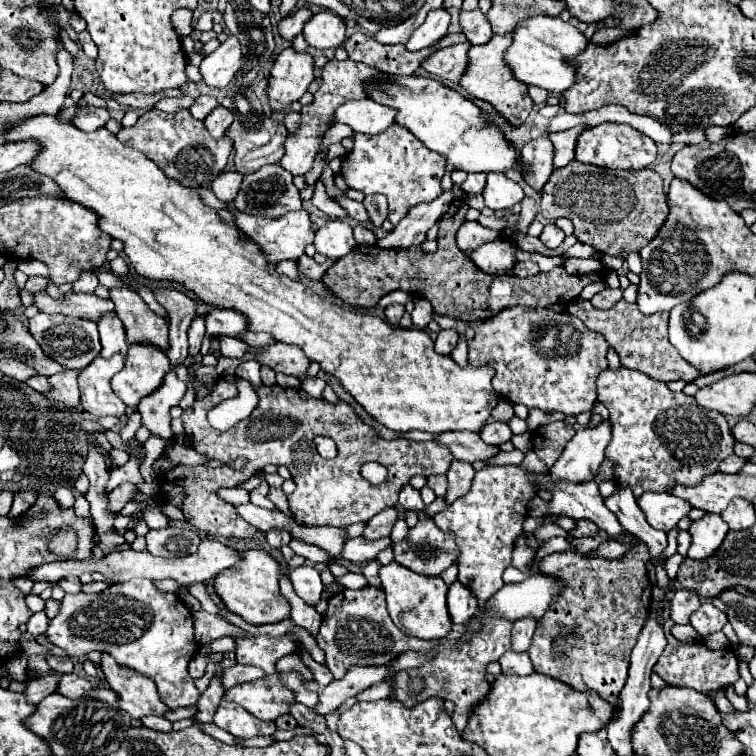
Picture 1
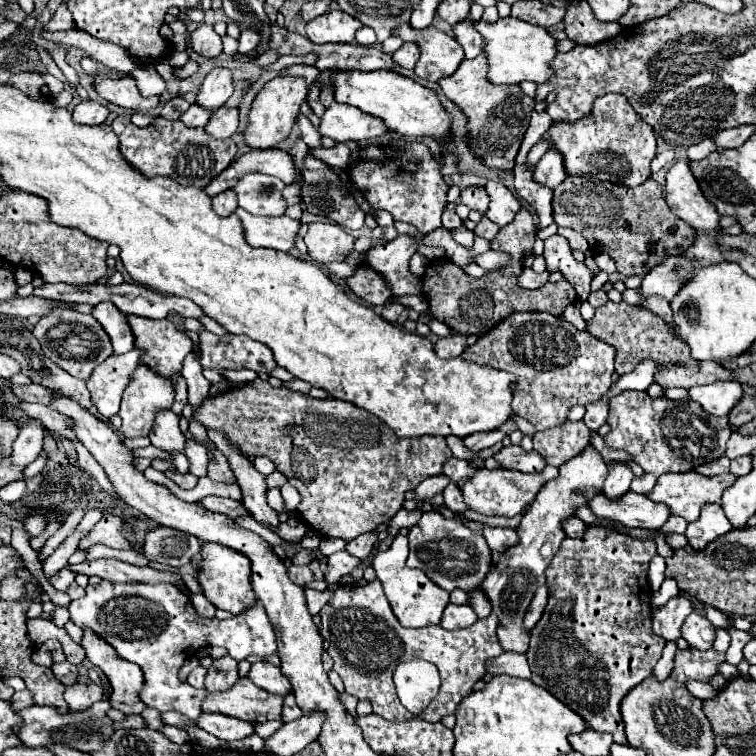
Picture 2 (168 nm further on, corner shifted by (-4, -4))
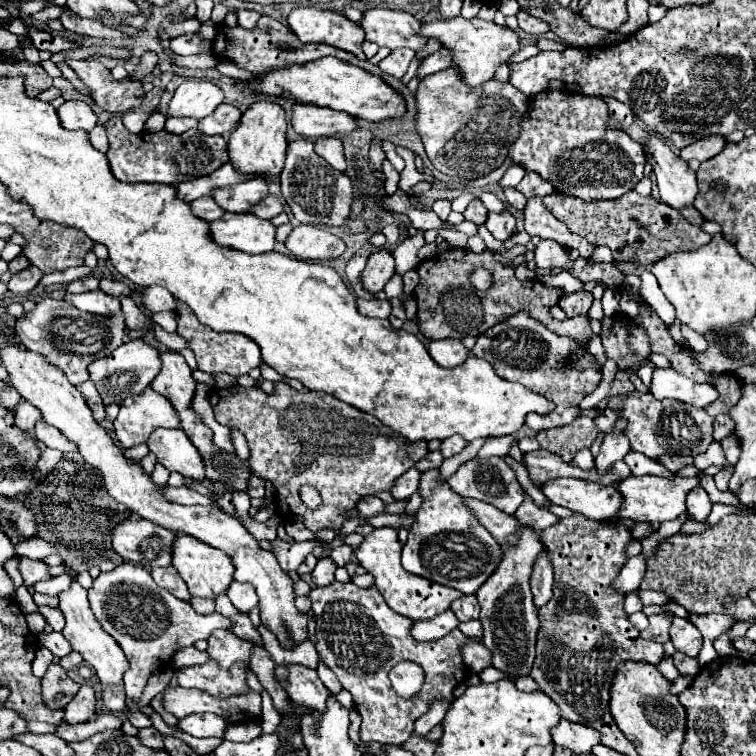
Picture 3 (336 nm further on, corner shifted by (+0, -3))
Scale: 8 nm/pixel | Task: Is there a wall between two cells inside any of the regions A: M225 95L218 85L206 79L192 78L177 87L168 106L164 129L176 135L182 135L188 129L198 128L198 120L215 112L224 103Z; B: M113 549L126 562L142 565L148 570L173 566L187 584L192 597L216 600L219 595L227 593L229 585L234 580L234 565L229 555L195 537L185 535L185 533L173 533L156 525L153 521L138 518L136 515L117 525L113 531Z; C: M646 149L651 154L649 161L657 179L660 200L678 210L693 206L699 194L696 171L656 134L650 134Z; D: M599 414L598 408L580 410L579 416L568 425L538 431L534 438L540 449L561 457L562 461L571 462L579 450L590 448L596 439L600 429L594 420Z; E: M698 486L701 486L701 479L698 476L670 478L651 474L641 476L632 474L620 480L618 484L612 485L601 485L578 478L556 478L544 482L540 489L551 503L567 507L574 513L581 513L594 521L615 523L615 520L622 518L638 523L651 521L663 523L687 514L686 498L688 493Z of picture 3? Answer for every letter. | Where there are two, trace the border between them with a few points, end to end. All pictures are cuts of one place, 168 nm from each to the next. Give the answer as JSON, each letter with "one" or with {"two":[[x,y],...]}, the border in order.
{"A":{"two":[[167,117],[189,116],[198,119]]},"B":{"two":[[176,533],[172,543],[171,565]]},"C":"one","D":"one","E":{"two":[[616,484],[616,489],[622,498],[620,510],[617,514],[618,517]]}}

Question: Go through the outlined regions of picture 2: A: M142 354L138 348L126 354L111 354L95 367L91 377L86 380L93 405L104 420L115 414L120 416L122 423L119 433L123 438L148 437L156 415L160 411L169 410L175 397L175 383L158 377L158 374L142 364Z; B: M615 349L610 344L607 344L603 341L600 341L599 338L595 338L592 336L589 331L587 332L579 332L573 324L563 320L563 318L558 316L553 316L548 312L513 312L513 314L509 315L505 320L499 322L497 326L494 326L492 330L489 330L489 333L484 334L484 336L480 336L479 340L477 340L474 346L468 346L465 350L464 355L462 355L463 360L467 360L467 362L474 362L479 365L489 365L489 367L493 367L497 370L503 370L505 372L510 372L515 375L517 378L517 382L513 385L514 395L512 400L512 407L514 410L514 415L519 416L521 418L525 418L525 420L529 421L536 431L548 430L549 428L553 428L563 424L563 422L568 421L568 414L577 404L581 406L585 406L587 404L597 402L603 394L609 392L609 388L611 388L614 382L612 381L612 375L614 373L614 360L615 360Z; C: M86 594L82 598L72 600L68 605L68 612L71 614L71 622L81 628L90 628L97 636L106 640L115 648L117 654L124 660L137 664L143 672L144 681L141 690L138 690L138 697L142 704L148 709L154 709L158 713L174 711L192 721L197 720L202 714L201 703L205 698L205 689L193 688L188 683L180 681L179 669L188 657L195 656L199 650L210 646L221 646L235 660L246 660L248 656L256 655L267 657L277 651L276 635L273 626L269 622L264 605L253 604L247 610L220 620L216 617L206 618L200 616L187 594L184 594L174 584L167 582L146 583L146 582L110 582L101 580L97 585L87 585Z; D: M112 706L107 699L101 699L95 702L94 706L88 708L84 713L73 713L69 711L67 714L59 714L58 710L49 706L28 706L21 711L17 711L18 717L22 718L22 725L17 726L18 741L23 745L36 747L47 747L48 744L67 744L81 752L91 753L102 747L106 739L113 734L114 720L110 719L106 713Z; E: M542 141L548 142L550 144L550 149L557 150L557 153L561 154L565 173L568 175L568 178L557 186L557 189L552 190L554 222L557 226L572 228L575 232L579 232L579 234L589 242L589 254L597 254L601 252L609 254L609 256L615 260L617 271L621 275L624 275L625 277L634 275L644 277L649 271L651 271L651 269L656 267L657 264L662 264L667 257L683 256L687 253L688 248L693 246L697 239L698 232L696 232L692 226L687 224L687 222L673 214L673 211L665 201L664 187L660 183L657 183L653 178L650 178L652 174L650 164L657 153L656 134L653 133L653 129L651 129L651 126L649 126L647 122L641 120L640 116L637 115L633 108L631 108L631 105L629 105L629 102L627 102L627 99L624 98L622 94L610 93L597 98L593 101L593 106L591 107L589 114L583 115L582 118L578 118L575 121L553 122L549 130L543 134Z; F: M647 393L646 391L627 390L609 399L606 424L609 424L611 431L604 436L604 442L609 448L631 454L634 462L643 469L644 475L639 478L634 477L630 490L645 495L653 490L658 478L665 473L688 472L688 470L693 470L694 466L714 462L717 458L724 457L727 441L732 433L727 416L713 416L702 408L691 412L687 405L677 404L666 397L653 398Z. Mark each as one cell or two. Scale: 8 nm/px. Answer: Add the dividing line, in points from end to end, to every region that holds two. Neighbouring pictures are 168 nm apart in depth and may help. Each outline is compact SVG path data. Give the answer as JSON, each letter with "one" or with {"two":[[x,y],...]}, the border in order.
{"A":{"two":[[141,364],[133,371],[128,383],[124,387],[118,413]]},"B":"one","C":"one","D":"one","E":{"two":[[568,176],[582,176],[598,181],[610,181],[628,187],[639,185],[649,178]]},"F":"one"}

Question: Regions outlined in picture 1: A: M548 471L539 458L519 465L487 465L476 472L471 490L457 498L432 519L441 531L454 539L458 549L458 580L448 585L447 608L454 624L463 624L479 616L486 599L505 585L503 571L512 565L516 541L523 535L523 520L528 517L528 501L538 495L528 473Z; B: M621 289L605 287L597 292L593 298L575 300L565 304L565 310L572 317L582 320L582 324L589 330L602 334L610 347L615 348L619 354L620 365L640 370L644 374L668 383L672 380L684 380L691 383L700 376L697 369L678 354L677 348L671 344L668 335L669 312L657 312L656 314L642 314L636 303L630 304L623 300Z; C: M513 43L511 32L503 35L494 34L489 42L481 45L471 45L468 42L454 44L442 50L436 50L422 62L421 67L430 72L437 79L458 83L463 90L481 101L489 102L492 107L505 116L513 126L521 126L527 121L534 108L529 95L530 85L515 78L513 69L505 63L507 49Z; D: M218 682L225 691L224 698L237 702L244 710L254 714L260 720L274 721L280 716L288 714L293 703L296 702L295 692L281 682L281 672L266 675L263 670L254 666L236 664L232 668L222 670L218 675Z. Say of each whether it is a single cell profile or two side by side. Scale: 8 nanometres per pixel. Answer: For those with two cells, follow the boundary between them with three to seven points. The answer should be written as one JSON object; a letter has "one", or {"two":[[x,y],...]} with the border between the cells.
{"A":{"two":[[458,580],[472,593],[480,607]]},"B":{"two":[[621,299],[607,309],[598,309],[590,300]]},"C":{"two":[[472,45],[467,53],[468,66],[458,83]]},"D":{"two":[[265,675],[251,681],[244,681],[225,691]]}}

